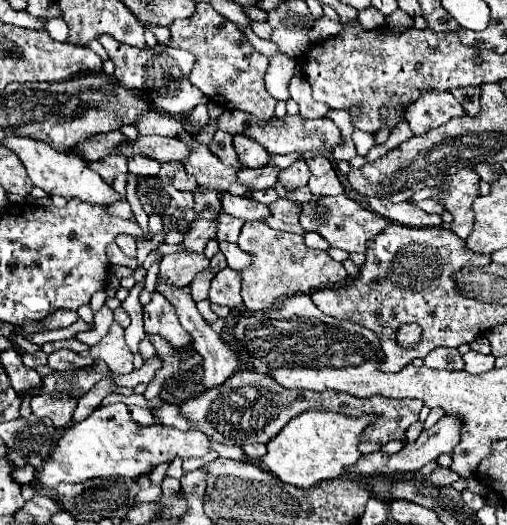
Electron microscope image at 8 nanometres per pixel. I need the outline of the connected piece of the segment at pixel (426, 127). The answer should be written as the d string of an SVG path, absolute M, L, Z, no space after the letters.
M427 90L423 92L405 112L409 128L413 134L425 134L441 124L447 124L451 118L463 116L461 104L453 98L451 92Z

